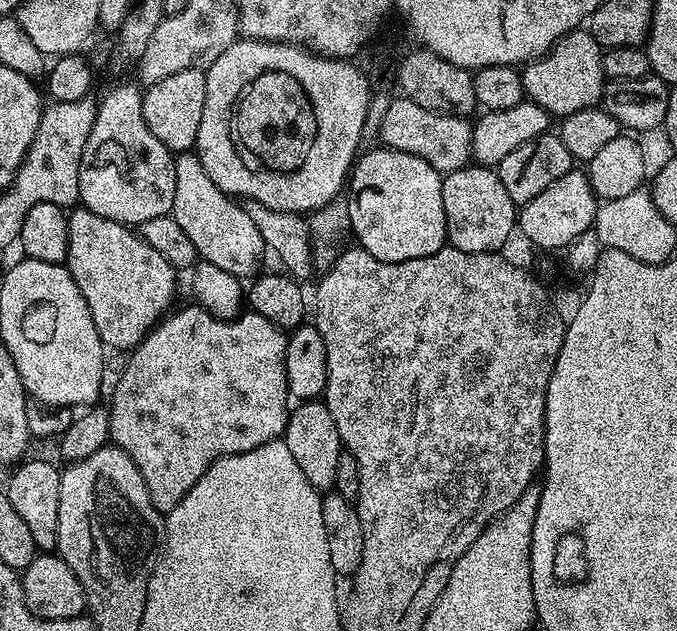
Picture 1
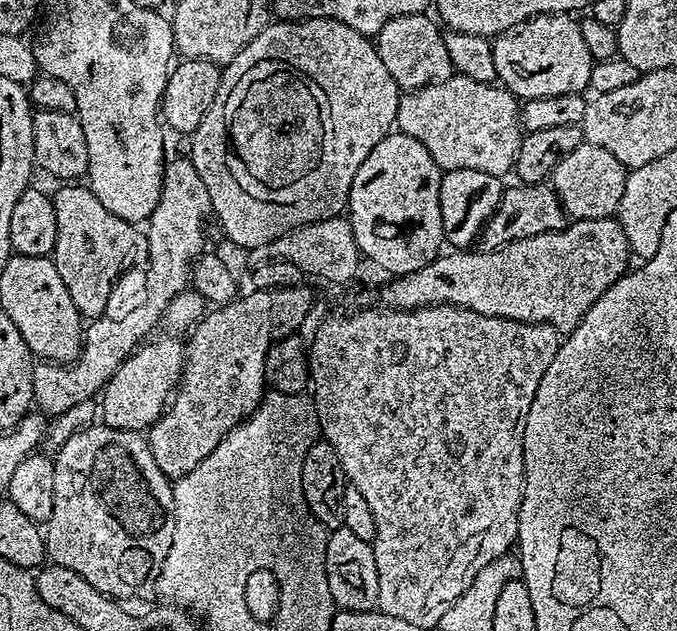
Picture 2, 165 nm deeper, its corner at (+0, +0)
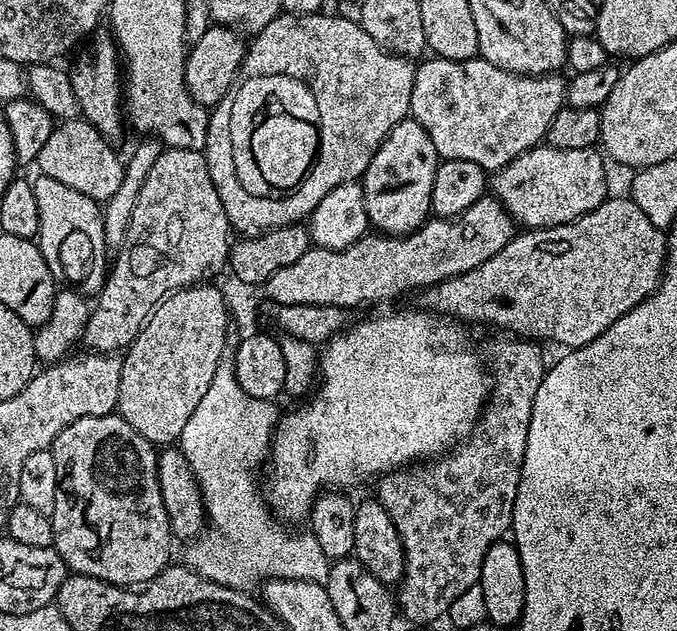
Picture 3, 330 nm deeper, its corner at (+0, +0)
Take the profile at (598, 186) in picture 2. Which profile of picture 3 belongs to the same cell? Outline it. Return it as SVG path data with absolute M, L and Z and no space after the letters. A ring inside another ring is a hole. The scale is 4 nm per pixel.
M537 146L495 173L490 180L490 192L517 225L524 224L520 226L528 230L553 228L593 212L609 195L604 164L605 157L595 147L558 150Z

